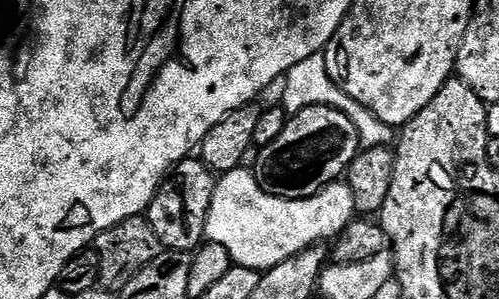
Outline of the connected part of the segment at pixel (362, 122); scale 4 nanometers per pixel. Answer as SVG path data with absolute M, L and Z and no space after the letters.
M323 53L310 55L305 58L305 62L299 62L293 66L285 77L285 88L283 90L283 100L281 106L286 109L288 115L295 115L303 112L307 108L327 107L336 108L343 112L357 126L360 147L381 148L388 147L395 138L394 127L385 122L381 122L365 106L361 106L356 99L350 98L344 91L337 87L329 77L328 64L325 62Z

